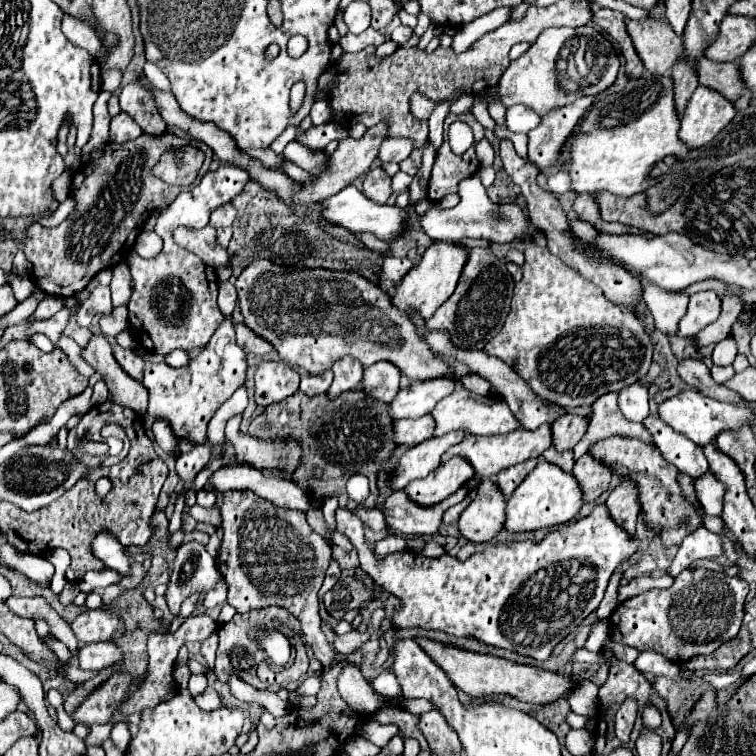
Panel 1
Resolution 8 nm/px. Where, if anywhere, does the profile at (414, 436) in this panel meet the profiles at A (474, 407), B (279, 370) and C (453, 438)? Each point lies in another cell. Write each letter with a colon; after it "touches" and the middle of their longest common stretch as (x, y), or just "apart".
A: touches (435, 423)
B: apart
C: touches (422, 441)

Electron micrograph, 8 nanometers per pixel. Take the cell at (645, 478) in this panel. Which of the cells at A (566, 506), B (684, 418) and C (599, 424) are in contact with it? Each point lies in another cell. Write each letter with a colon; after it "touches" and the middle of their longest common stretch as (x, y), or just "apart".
A: apart
B: apart
C: touches (625, 437)

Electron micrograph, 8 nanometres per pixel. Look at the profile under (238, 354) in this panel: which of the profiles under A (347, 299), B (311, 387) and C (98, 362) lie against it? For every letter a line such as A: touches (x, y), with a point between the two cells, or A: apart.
A: touches (236, 292)
B: apart
C: touches (148, 395)

